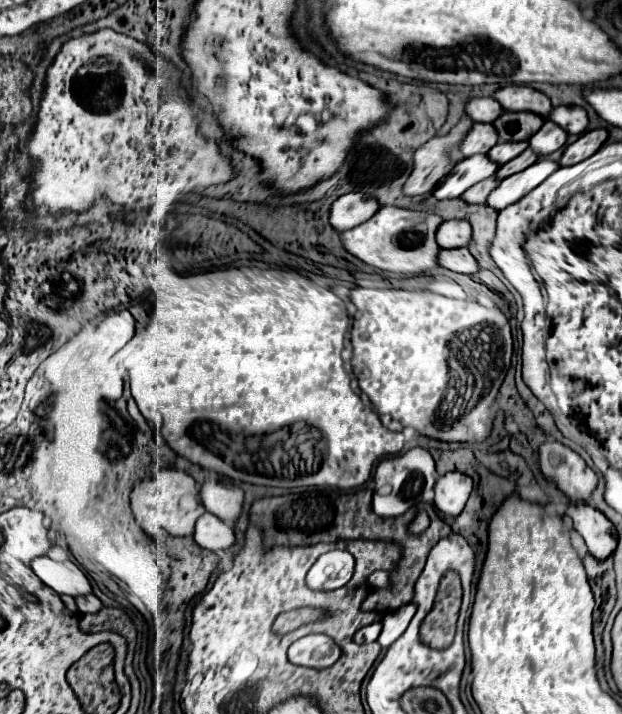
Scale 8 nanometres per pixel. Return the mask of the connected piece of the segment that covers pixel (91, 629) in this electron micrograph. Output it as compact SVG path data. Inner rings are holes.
M104 607L98 613L92 615L82 615L80 619L80 629L84 633L96 633L96 631L118 631L128 639L130 645L136 643L136 629L130 621L130 617L116 607Z

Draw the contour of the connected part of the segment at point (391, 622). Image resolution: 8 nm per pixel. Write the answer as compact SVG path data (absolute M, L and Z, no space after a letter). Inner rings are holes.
M406 603L402 605L398 611L384 615L382 619L382 631L377 639L382 649L387 649L390 643L393 643L406 631L410 619L416 613L416 605L414 603Z

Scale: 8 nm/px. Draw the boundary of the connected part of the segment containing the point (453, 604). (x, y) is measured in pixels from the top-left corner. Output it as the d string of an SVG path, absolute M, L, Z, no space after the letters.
M446 571L440 579L440 587L436 593L436 601L432 611L426 615L426 621L430 621L430 629L434 629L434 647L446 649L456 631L456 619L460 611L462 601L462 587L456 571Z

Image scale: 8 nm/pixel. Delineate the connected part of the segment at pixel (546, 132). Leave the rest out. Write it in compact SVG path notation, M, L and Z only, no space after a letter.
M544 121L542 129L530 139L530 147L538 153L538 155L550 155L556 149L560 149L568 139L568 133L558 127L554 121Z

